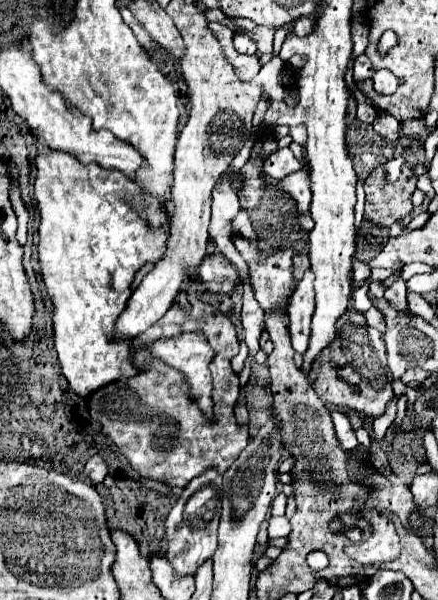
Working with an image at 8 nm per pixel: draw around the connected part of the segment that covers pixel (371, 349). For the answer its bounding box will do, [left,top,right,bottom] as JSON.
[309,312,395,418]

